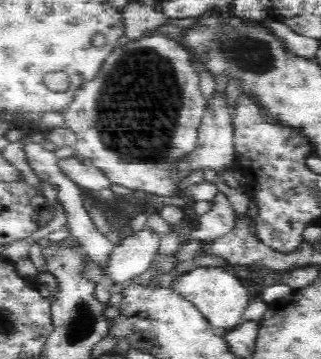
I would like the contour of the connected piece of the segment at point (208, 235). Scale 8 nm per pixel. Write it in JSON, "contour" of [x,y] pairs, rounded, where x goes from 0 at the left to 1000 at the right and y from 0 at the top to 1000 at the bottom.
{"contour":[[[679,535],[660,552],[660,571],[648,591],[614,602],[604,627],[592,630],[592,669],[629,666],[667,671],[707,655],[735,635],[735,593],[717,557],[698,538]]]}

